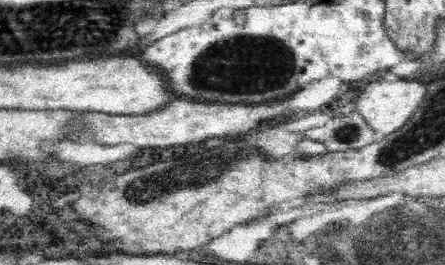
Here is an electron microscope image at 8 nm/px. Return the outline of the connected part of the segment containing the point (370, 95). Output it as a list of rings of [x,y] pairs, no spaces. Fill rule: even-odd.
[[[376,78],[368,84],[362,86],[362,93],[357,98],[357,111],[361,114],[363,120],[367,122],[367,126],[373,132],[380,136],[386,137],[388,134],[402,129],[418,110],[418,106],[424,102],[428,88],[426,84],[419,80],[400,79],[396,81],[386,81]]]

